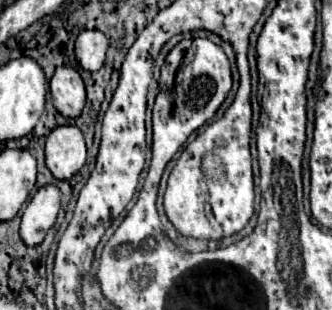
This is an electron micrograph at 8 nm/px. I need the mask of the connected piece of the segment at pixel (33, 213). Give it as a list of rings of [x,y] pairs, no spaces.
[[[45,184],[27,204],[21,216],[21,238],[27,246],[37,246],[43,242],[49,228],[55,224],[61,208],[61,192],[55,184]]]

